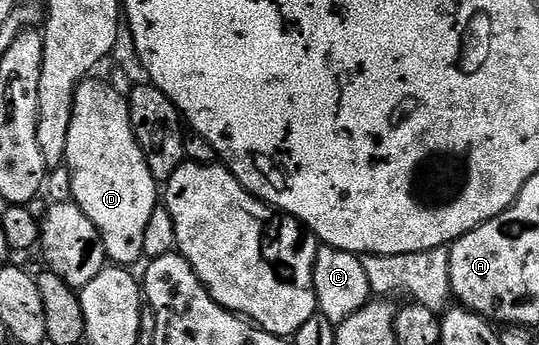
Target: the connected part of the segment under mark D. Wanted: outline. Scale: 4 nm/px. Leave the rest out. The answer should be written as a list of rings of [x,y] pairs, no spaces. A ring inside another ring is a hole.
[[[85,79],[76,88],[64,165],[70,171],[72,201],[88,216],[90,223],[98,227],[108,261],[116,267],[132,267],[136,260],[144,257],[142,242],[146,236],[146,226],[150,224],[150,215],[154,215],[158,207],[158,183],[154,175],[150,175],[150,167],[146,167],[138,139],[134,139],[125,94],[118,92],[107,80],[92,80]]]

